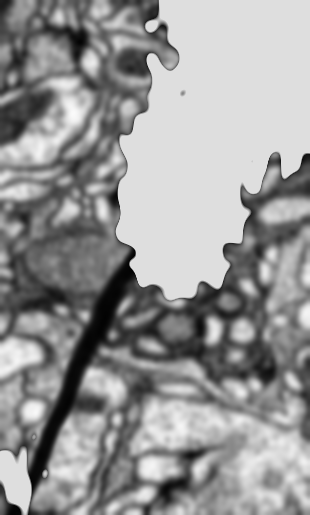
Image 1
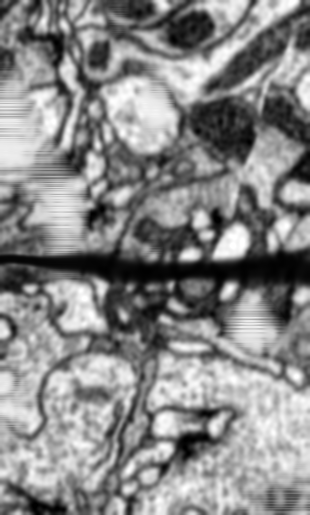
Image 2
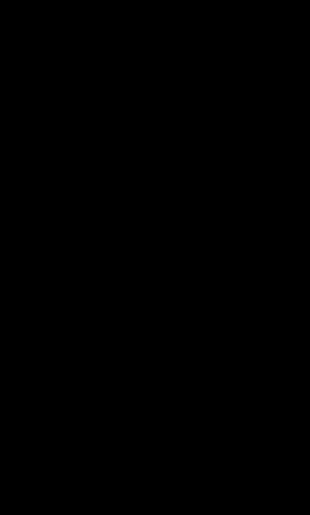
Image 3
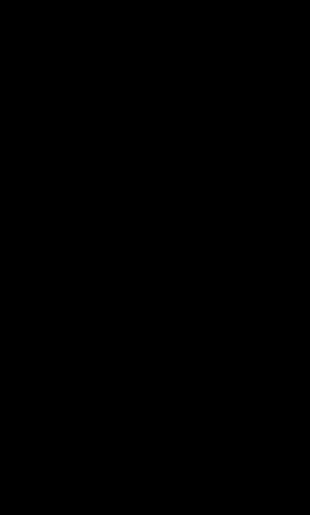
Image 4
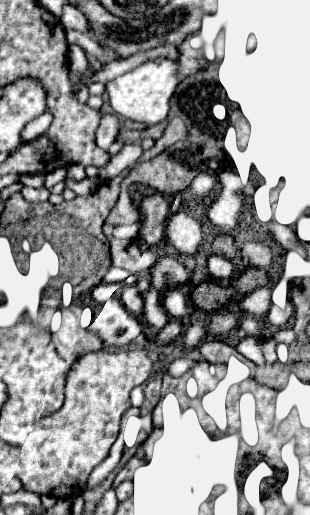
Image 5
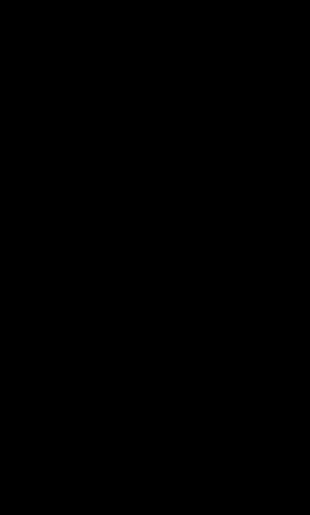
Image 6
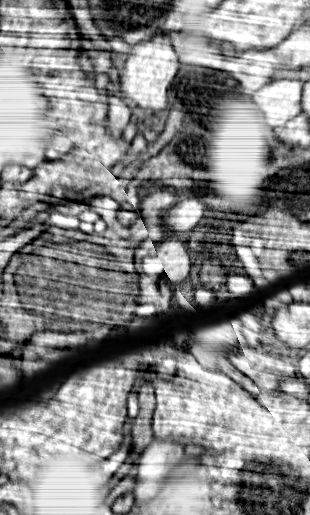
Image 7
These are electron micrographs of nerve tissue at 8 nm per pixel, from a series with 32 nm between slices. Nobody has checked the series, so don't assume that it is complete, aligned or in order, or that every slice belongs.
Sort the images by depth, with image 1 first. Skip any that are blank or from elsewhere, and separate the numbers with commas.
1, 2, 5, 7

